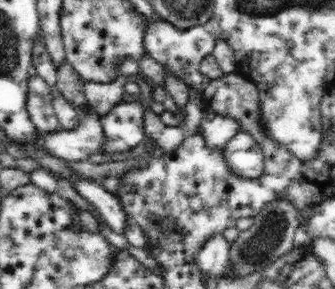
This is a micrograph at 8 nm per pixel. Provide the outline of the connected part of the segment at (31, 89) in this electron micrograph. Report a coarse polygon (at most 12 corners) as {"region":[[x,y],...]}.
{"region":[[27,80],[27,112],[40,132],[61,130],[50,86]]}

